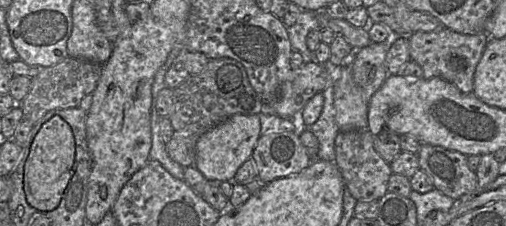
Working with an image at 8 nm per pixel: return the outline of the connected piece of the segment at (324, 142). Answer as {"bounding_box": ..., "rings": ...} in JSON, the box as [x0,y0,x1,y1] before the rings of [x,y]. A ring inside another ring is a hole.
{"bounding_box":[306,61,341,162],"rings":[[[329,61],[323,64],[327,67],[330,73],[329,85],[324,91],[324,107],[318,120],[311,126],[306,125],[306,131],[312,132],[319,141],[319,151],[317,159],[335,162],[336,151],[335,141],[337,135],[341,132],[335,119],[335,105],[334,105],[334,84],[335,73],[333,66]]]}

